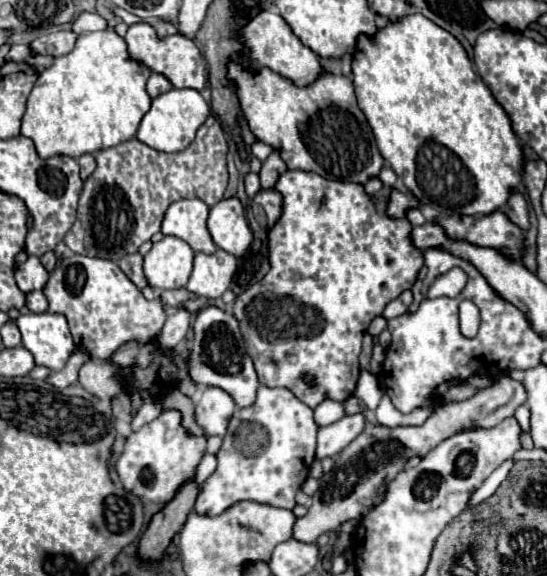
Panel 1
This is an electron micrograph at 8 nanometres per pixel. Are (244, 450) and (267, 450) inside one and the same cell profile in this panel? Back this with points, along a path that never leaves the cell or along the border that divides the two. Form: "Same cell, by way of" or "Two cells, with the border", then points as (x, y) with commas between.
Same cell, by way of (255, 452)

